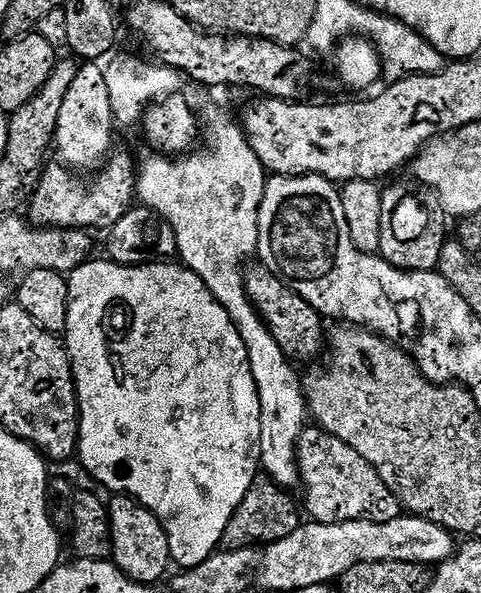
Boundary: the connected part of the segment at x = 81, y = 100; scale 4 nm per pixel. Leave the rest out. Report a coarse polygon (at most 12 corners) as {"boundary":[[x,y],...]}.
{"boundary":[[84,64],[58,116],[55,153],[95,171],[112,146],[105,67]]}

